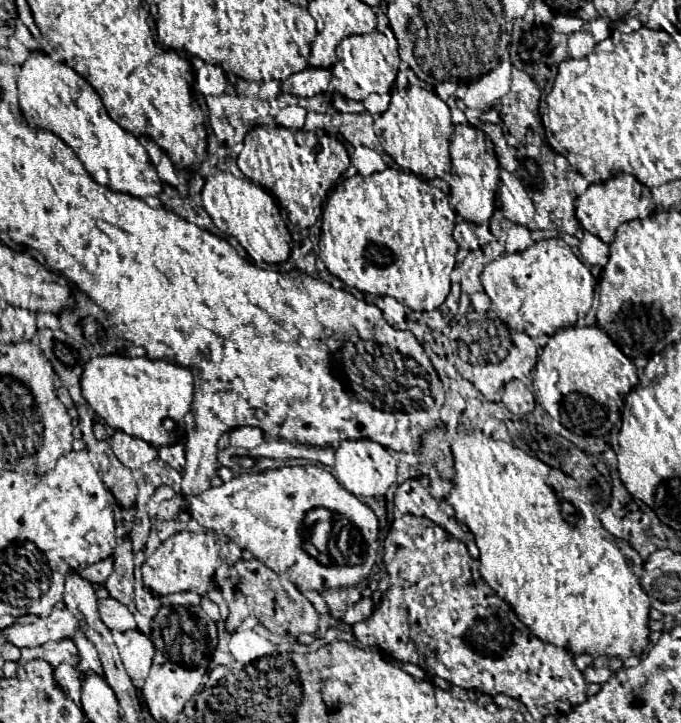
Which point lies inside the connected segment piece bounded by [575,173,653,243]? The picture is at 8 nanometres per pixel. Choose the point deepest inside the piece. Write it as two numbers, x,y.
603,207

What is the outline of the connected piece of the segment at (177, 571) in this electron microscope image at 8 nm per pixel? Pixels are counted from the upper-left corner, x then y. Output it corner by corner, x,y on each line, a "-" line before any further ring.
213,531
177,533
177,535
169,537
171,547
169,547
169,543
157,547
157,551
153,555
149,555
145,559
145,563
141,565
143,585
149,591
159,593
159,595
171,595
171,593
179,593
179,591
195,591
199,595
205,595
207,589
211,587
213,571
219,563
219,547
225,541
227,541
225,535
217,535

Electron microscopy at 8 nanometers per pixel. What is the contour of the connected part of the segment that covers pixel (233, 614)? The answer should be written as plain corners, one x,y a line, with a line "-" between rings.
235,593
233,599
227,603
229,605
229,617
227,617
227,629
235,631
249,615
249,609
245,605
245,595
243,593

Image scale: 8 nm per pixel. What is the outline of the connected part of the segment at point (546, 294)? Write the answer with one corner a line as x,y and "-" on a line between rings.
555,237
535,241
529,249
525,249
521,253
505,253
505,255
497,257
495,261
485,265
479,279
481,279
485,293
491,299
489,311
497,319
505,321
505,325
509,329
523,331
533,339
539,335
549,335
555,329
575,325
579,319
585,317
585,313
589,311
591,301
593,301
593,277
591,277
589,269
569,251
569,247
565,245
563,239
555,239

